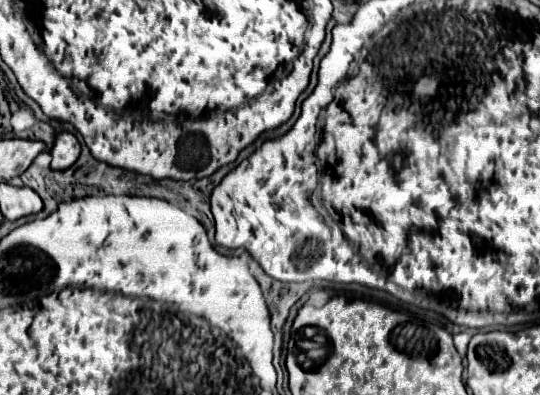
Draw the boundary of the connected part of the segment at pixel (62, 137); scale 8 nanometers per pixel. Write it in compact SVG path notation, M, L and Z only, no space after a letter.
M60 133L56 137L56 143L52 147L52 169L64 171L70 165L74 165L74 161L80 157L80 143L74 135L70 133Z

